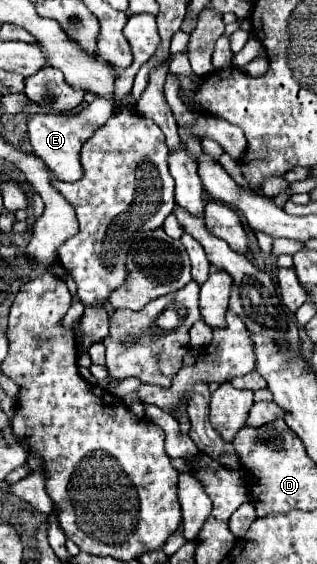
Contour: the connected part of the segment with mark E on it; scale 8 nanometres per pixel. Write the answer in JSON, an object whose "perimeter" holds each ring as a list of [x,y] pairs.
{"perimeter":[[[95,98],[95,102],[91,102],[77,116],[43,114],[43,112],[29,116],[27,128],[29,128],[33,152],[57,174],[57,178],[61,178],[65,182],[79,180],[83,176],[83,168],[79,164],[79,150],[81,150],[83,142],[91,136],[91,130],[95,130],[95,126],[101,126],[113,114],[113,108],[115,108],[115,104],[111,100]]]}

